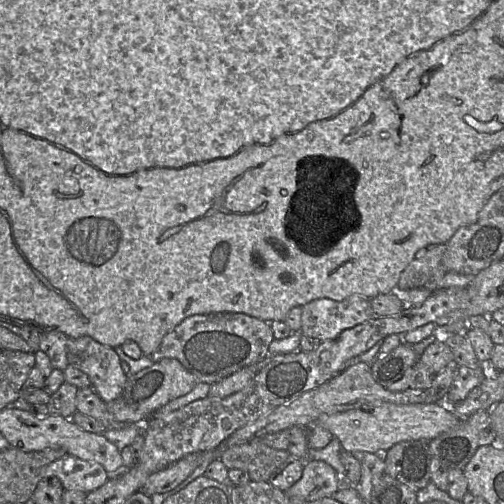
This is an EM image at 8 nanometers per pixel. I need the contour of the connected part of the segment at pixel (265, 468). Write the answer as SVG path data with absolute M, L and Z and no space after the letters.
M253 438L246 443L230 446L220 454L221 461L228 469L244 470L256 482L269 482L290 457L287 450L271 448L262 438Z

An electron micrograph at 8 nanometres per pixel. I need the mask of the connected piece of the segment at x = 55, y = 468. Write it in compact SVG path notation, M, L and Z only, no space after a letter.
M65 454L42 470L42 479L50 478L58 479L64 491L79 490L85 493L100 488L110 479L101 464L70 454Z

